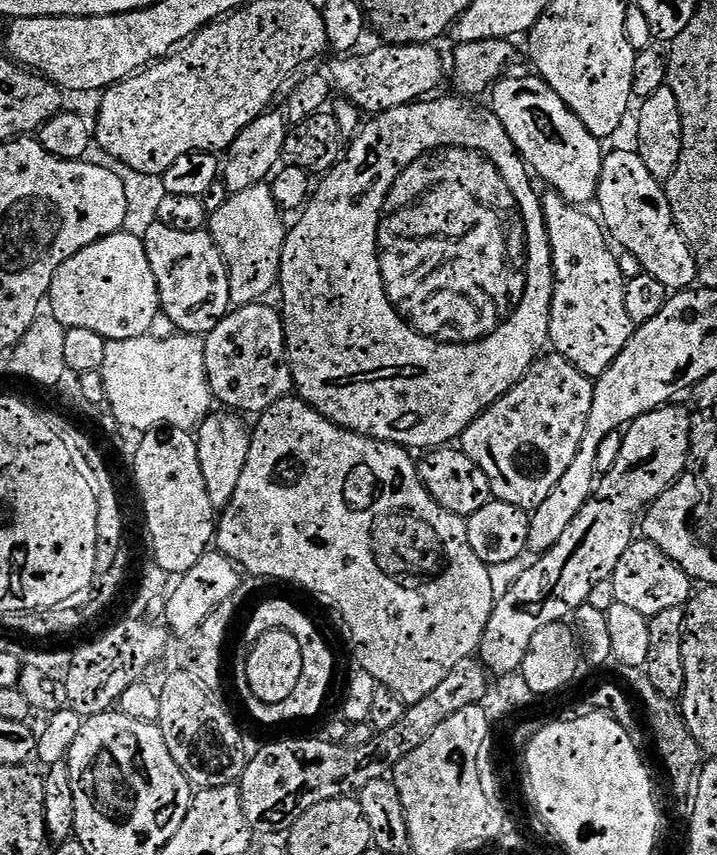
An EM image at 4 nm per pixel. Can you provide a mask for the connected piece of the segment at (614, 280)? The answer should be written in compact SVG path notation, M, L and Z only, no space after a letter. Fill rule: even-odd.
M607 239L600 244L596 244L596 240L588 240L588 244L584 244L584 240L556 240L556 244L550 249L552 255L552 272L556 275L556 285L552 288L552 300L550 299L550 307L548 309L548 340L553 344L555 355L564 356L572 363L583 376L589 378L599 378L605 370L609 368L618 358L618 354L622 354L622 350L628 345L628 340L632 337L634 327L630 319L627 318L626 312L623 310L623 292L626 283L625 277L620 277L620 264L612 257L613 249L610 247Z

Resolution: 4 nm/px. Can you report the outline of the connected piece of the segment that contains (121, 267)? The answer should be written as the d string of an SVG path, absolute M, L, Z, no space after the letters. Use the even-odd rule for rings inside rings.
M121 230L86 246L86 250L78 250L74 258L70 258L54 274L50 293L50 314L65 328L81 328L92 331L101 339L120 340L147 336L153 331L152 323L161 315L160 295L154 274L150 270L150 262L146 258L144 241L139 235L131 236L128 230Z

